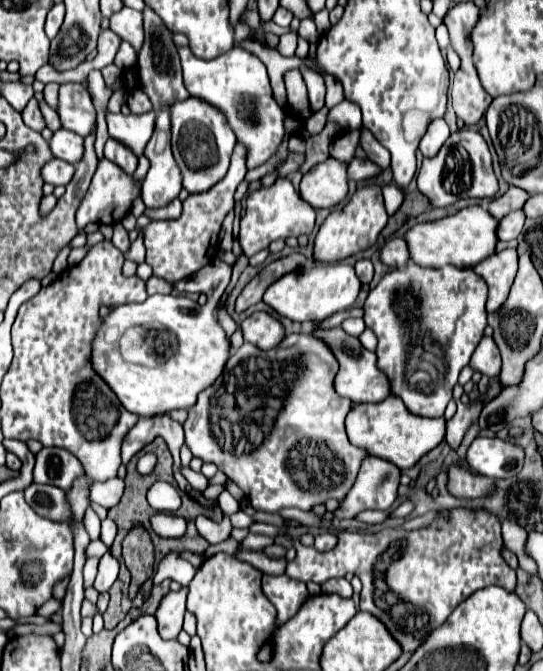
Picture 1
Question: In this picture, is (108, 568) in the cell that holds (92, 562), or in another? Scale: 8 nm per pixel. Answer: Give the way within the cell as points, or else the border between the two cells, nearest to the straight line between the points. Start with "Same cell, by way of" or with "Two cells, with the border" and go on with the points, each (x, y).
Two cells, with the border (94, 587), (94, 582), (98, 573), (100, 558)

